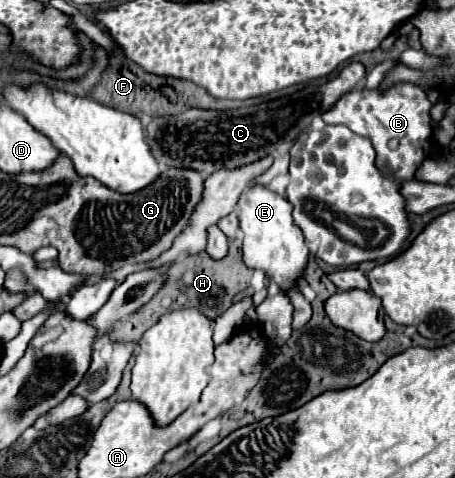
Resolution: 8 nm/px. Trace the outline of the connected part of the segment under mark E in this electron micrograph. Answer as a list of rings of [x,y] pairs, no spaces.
[[[250,185],[238,199],[238,211],[240,211],[240,229],[244,233],[242,243],[244,263],[252,269],[264,269],[266,275],[278,283],[280,289],[294,287],[294,281],[302,275],[306,267],[308,247],[304,243],[300,227],[294,225],[292,221],[292,205],[286,201],[286,197],[278,195],[266,185]]]

